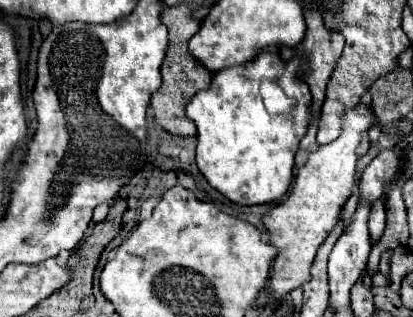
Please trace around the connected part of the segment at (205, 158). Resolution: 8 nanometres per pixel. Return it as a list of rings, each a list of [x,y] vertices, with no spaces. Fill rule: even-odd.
[[[263,51],[257,61],[239,67],[227,67],[215,73],[209,89],[199,91],[187,103],[187,117],[197,127],[197,167],[203,177],[215,187],[221,195],[237,205],[259,205],[281,199],[293,179],[293,159],[299,147],[299,141],[307,133],[311,117],[311,93],[307,83],[299,77],[300,71],[307,71],[309,65],[301,57],[295,57],[285,63],[279,55]]]

